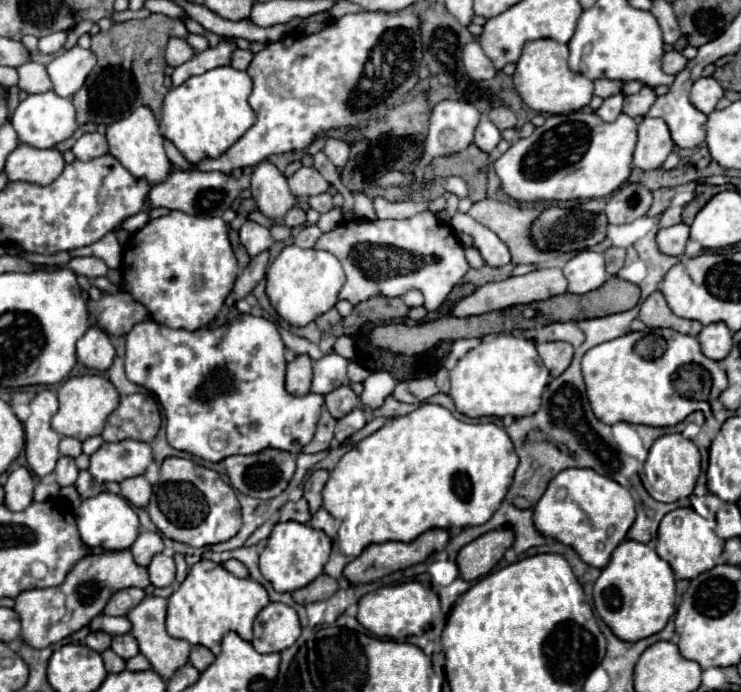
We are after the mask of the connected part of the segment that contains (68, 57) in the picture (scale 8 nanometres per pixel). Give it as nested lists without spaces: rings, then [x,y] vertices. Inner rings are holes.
[[[73,46],[65,54],[53,58],[47,64],[53,90],[63,98],[71,98],[85,84],[85,78],[95,68],[95,62],[95,54],[79,46]]]

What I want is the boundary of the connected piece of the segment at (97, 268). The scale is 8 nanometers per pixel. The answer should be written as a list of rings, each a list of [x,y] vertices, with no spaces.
[[[71,258],[67,264],[63,264],[61,268],[69,268],[75,274],[87,276],[87,278],[97,278],[97,276],[105,276],[107,274],[107,264],[101,258]]]

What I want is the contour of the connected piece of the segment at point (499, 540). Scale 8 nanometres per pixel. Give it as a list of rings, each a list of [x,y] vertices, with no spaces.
[[[491,530],[459,550],[457,566],[463,580],[471,582],[491,572],[491,568],[503,558],[505,550],[513,544],[511,530]]]

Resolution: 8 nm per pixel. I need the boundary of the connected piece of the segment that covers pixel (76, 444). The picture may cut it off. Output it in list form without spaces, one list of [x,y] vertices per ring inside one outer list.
[[[63,438],[61,444],[59,444],[59,452],[63,456],[71,456],[71,458],[77,458],[81,454],[81,442],[77,438]]]

